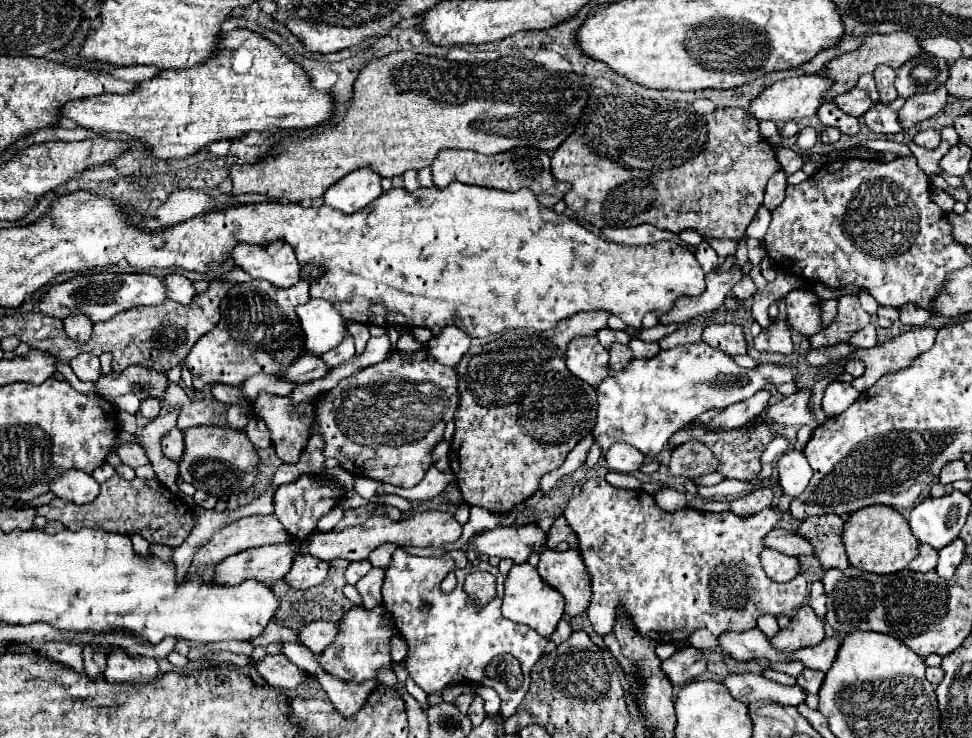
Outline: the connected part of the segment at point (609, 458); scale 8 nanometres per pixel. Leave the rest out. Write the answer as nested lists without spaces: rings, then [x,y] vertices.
[[[614,443],[608,453],[606,453],[606,463],[608,469],[618,471],[618,473],[632,473],[636,469],[640,469],[646,461],[646,455],[642,455],[642,451],[626,445],[626,443]]]

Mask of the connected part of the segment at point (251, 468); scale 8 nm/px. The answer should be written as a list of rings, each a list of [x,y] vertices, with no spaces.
[[[190,427],[184,431],[184,455],[180,459],[180,479],[216,497],[240,495],[252,487],[258,475],[258,455],[250,439],[238,429]]]

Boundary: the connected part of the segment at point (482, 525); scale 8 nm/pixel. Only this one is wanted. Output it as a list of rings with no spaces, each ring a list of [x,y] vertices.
[[[472,505],[470,507],[470,521],[464,525],[464,531],[460,537],[460,541],[456,543],[450,543],[442,546],[444,551],[459,550],[459,548],[467,543],[468,539],[476,533],[476,531],[482,531],[482,529],[494,529],[500,525],[500,515],[484,509],[484,507],[476,507]]]

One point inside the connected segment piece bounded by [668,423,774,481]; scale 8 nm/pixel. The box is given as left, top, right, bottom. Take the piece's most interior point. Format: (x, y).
(738, 452)

